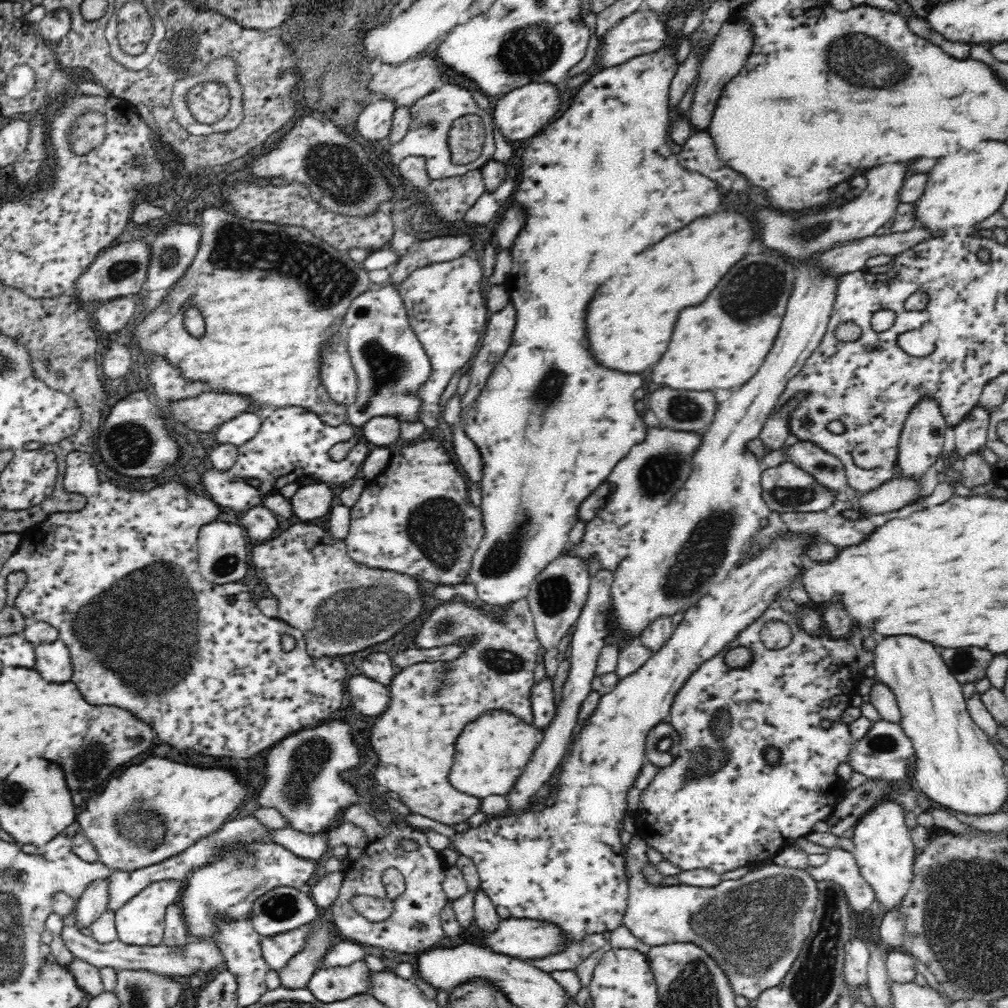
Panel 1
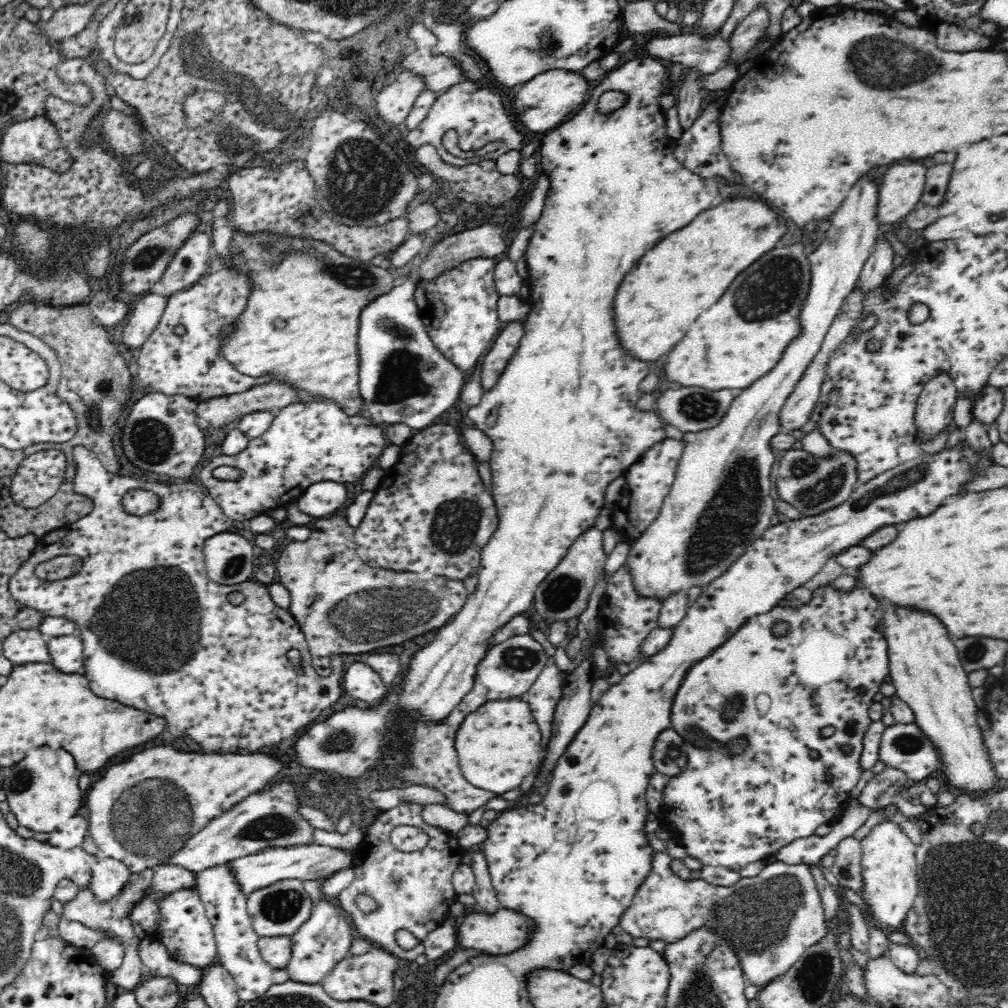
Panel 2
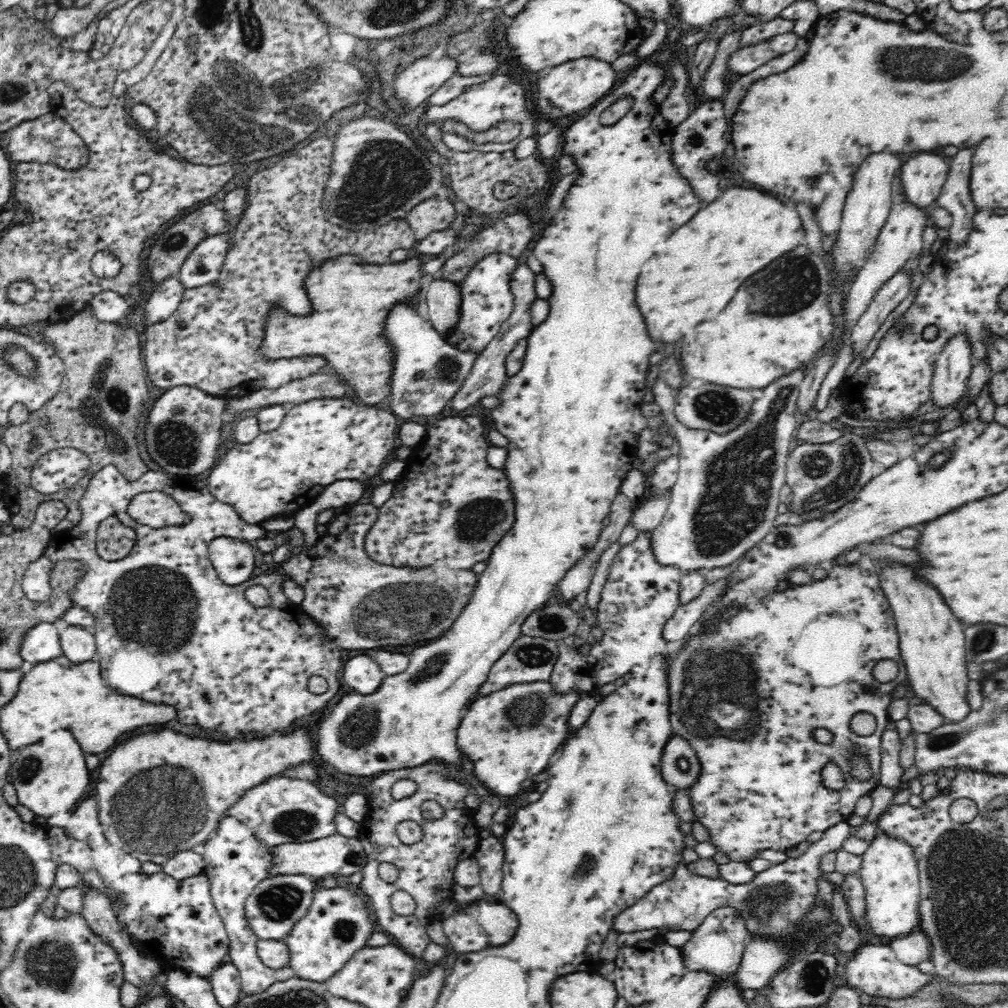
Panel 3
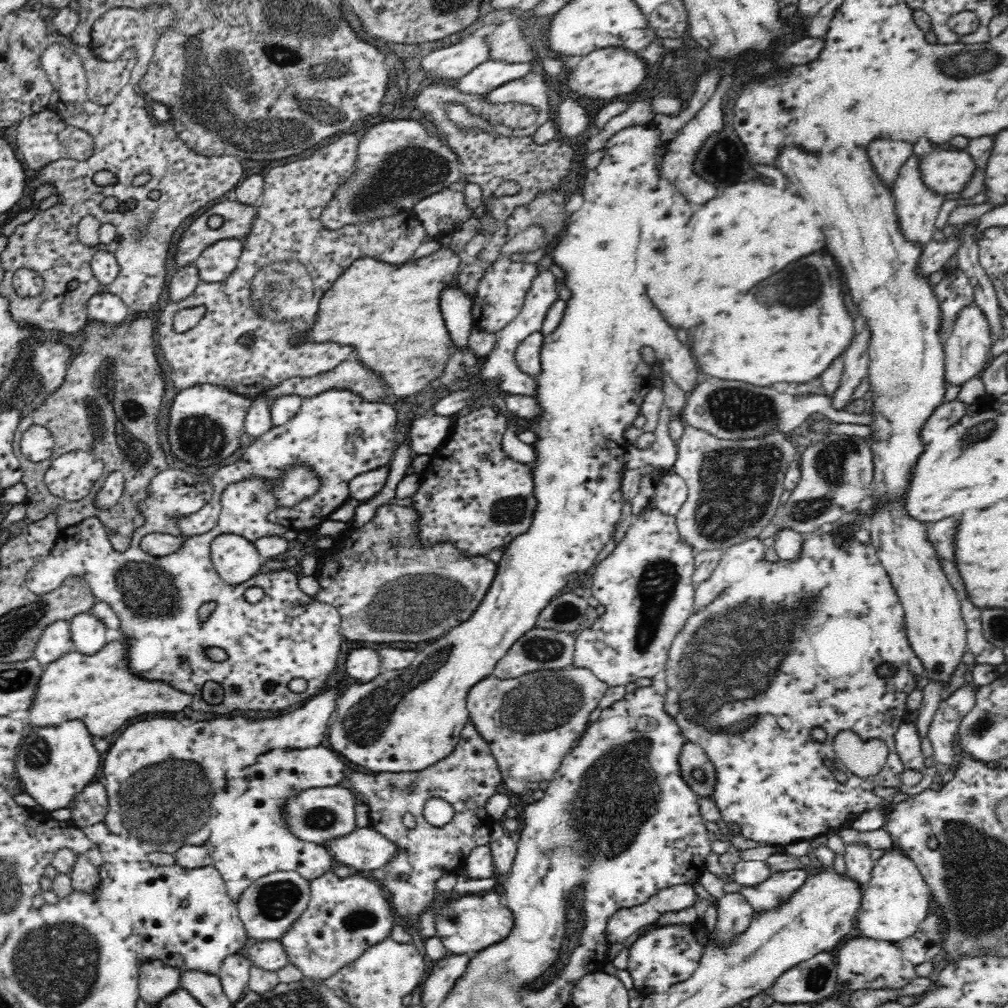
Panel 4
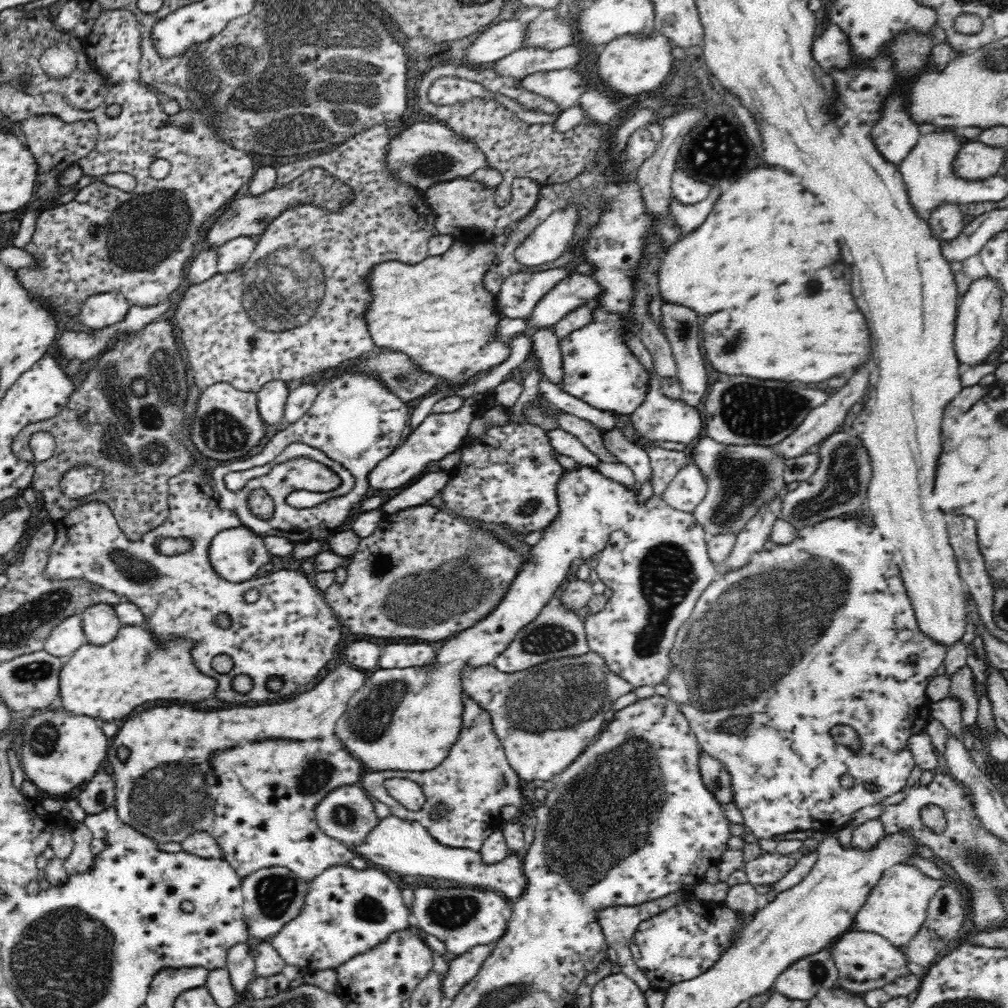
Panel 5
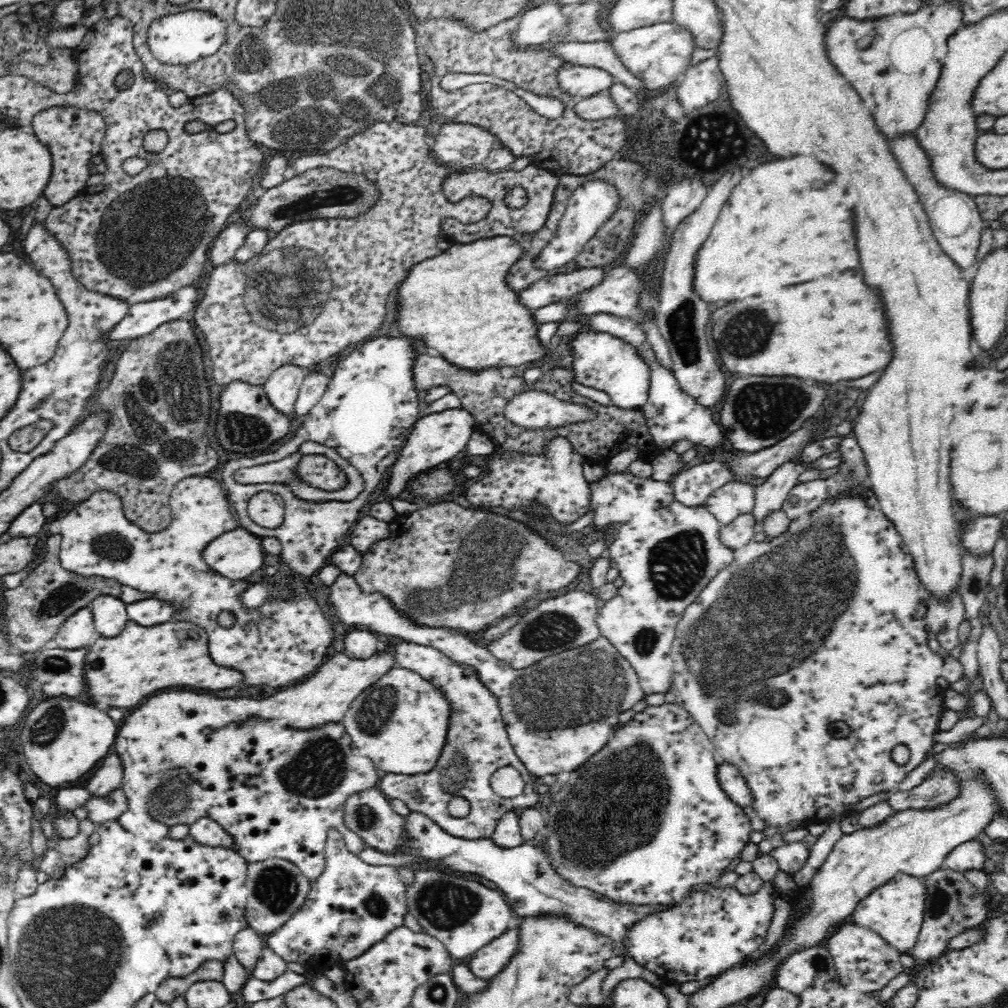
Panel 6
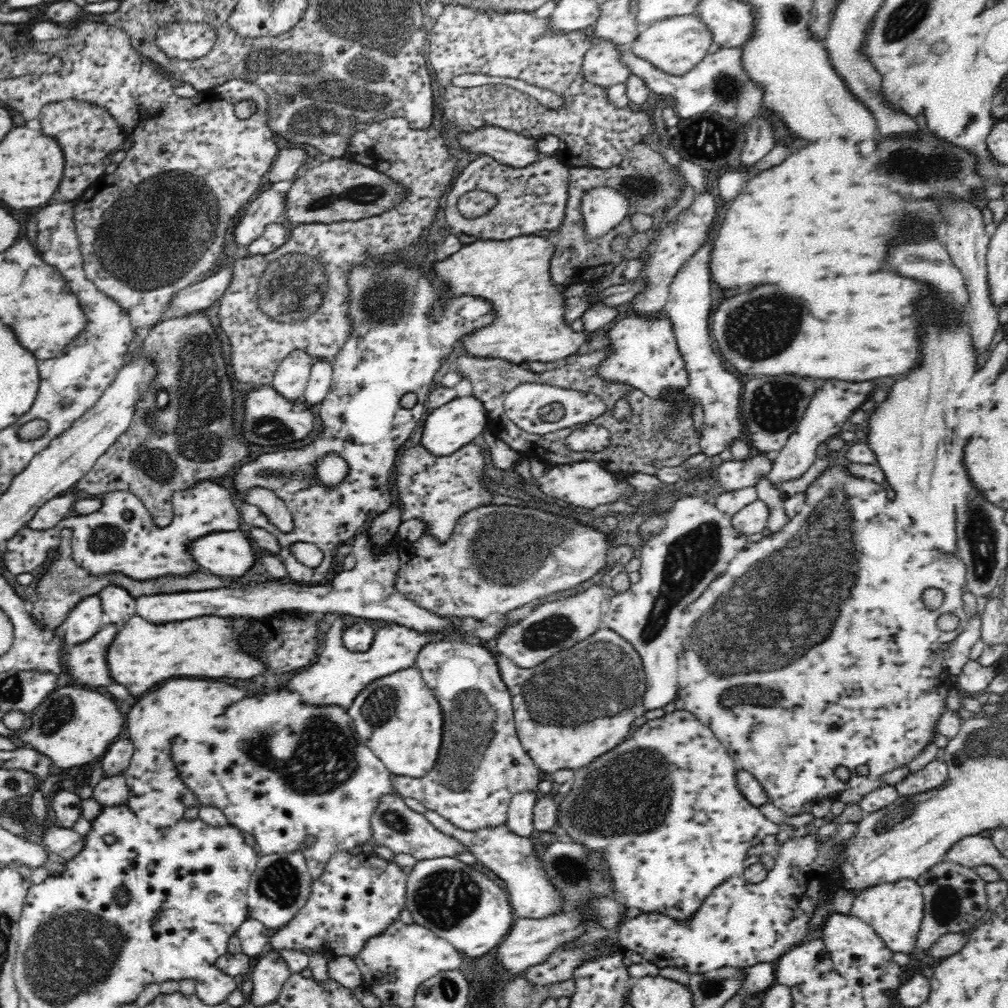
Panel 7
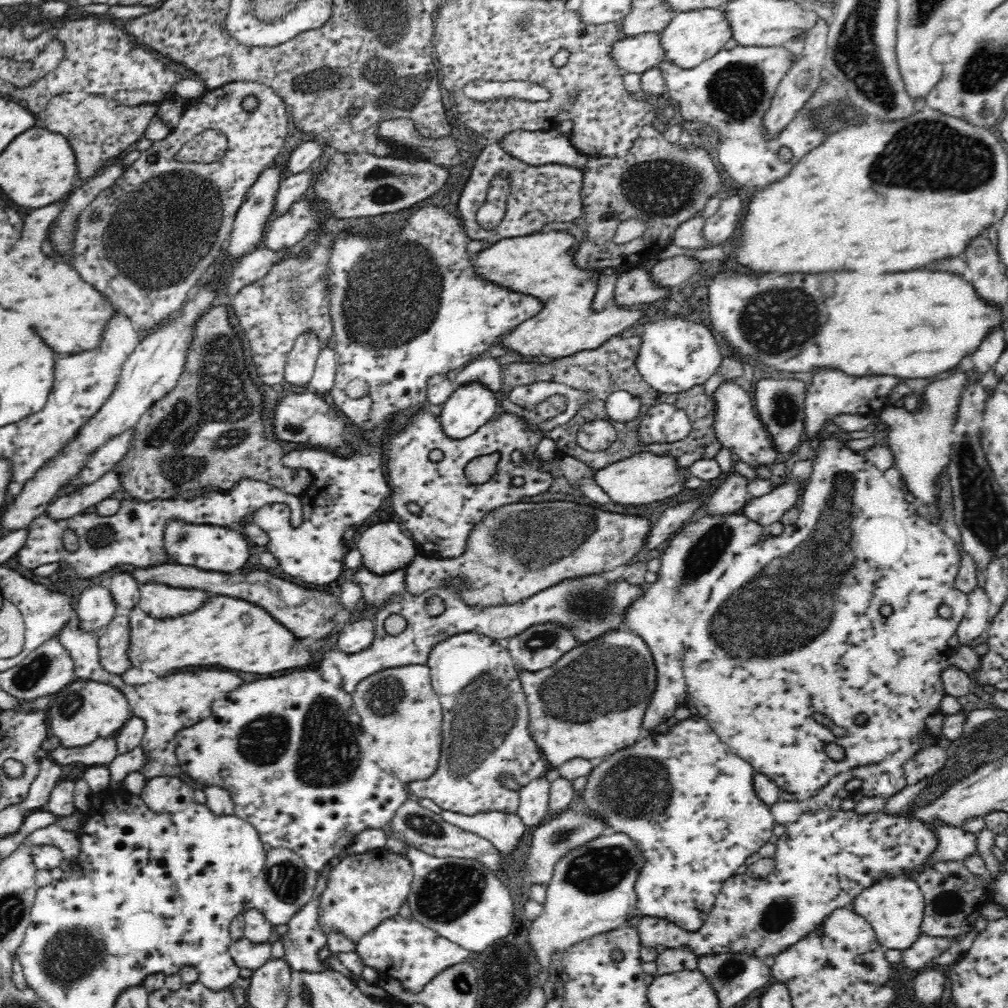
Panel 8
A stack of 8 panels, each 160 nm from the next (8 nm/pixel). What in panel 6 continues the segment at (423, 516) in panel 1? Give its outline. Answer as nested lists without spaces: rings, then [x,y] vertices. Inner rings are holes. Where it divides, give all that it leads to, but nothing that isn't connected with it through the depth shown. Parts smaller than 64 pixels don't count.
[[[563,437],[553,438],[545,456],[526,455],[523,452],[494,452],[486,460],[483,471],[486,476],[470,485],[465,493],[470,505],[482,507],[499,507],[506,510],[533,508],[542,511],[542,506],[550,510],[550,516],[561,524],[578,520],[592,508],[593,490],[591,482],[584,476],[584,463],[580,454],[574,453],[572,444]],[[538,502],[542,506],[532,506]]]

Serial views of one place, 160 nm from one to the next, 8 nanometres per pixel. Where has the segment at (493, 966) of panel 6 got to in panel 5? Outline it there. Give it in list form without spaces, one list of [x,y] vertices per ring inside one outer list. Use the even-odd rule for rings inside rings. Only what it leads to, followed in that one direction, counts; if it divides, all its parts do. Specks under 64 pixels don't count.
[[[494,942],[492,945],[476,945],[472,947],[472,950],[469,950],[467,953],[457,956],[455,960],[450,962],[450,973],[446,976],[443,976],[442,987],[444,987],[444,998],[449,1002],[454,999],[455,996],[458,996],[458,993],[461,992],[462,988],[468,984],[468,982],[474,980],[478,974],[480,974],[484,964],[490,958],[492,954],[493,946],[497,942]]]

